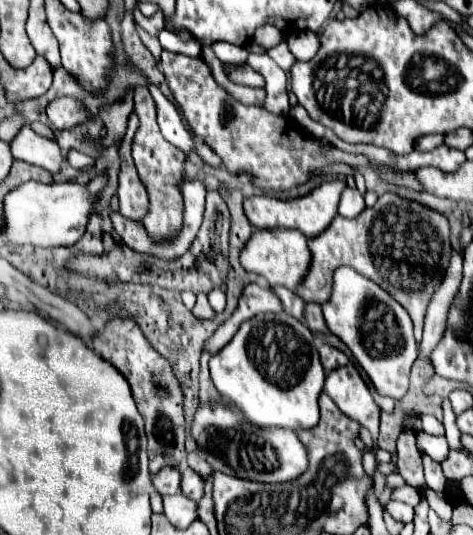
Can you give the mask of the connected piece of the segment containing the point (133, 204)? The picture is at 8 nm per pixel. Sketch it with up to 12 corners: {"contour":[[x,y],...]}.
{"contour":[[138,116],[128,118],[118,148],[120,214],[142,220],[148,194],[132,158]]}

